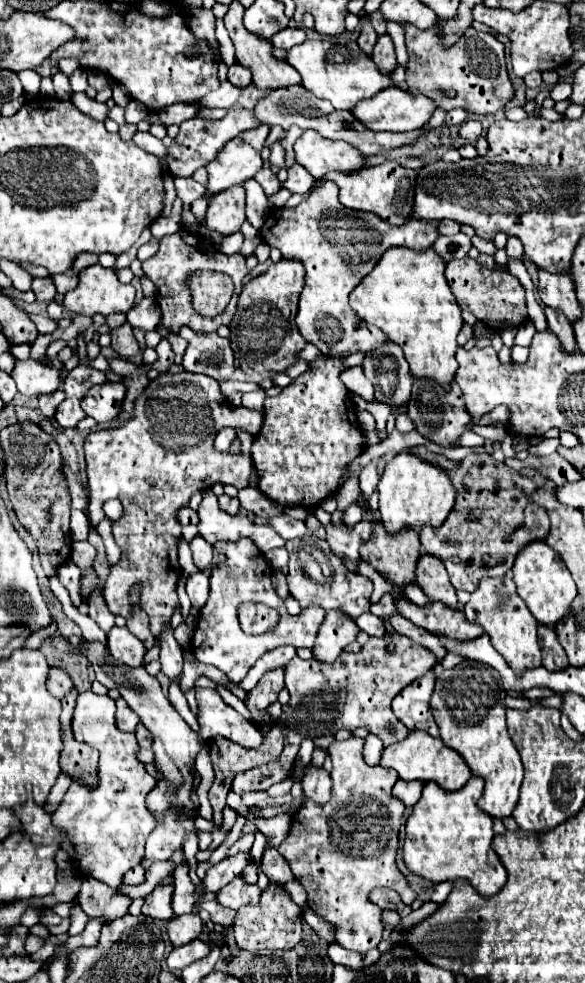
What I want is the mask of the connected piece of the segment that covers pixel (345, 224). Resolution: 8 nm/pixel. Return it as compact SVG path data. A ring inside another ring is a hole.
M331 180L315 186L309 198L295 208L273 210L261 228L261 238L267 246L277 248L283 258L295 258L305 266L305 288L295 318L301 336L319 346L323 354L343 356L369 352L387 342L387 336L377 326L361 322L357 314L351 312L347 302L349 292L373 270L391 246L427 250L437 236L437 228L431 222L409 220L403 226L393 226L375 214L341 206L337 200L337 184Z

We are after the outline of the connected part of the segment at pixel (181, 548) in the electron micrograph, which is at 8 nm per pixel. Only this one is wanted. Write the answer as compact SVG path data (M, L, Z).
M183 538L178 542L178 562L182 572L188 576L199 570L193 563L189 543Z

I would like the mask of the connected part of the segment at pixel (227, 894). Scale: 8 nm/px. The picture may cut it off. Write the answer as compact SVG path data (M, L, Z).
M237 876L233 882L229 882L227 886L223 886L223 888L217 892L217 900L219 900L223 906L231 908L231 910L239 910L241 906L247 906L247 904L259 904L259 900L261 900L261 890L259 890L257 884L255 884L255 886L249 886L249 884L245 884L245 882Z

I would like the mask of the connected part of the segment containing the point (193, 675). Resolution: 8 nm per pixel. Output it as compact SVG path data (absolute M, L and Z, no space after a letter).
M185 658L183 680L181 680L181 688L183 688L183 692L195 688L195 680L201 678L201 676L207 676L207 678L213 680L213 682L221 682L221 680L223 680L223 682L229 682L229 680L221 674L221 670L215 670L213 666L205 666L205 664L197 662L197 660L189 660L189 658Z

